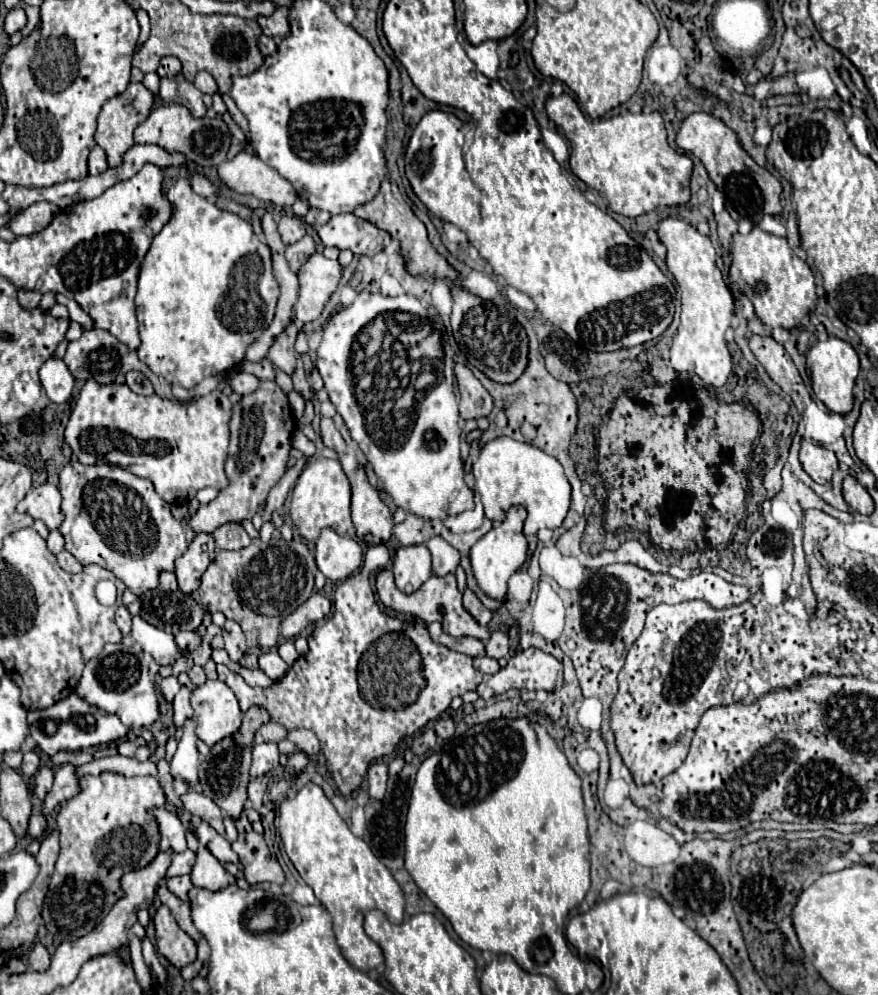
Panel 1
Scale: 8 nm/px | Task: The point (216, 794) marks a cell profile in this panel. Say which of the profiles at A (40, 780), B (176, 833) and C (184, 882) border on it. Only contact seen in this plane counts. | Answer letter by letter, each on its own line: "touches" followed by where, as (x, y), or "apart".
A: apart
B: apart
C: apart

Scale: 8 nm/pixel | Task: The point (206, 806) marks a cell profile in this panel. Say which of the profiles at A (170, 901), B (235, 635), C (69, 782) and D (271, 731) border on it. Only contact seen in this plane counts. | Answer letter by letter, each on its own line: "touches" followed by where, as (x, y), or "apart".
A: apart
B: apart
C: apart
D: apart

